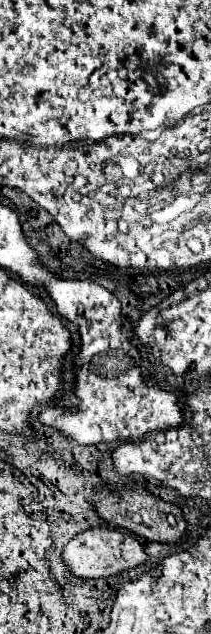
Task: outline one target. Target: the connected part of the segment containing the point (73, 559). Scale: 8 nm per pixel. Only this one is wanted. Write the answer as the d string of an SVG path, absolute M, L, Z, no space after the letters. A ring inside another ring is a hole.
M93 527L89 531L83 533L85 537L75 537L71 539L65 549L63 549L63 561L71 567L73 575L83 577L83 579L91 579L91 577L111 577L115 573L121 573L129 567L137 567L145 561L147 553L143 549L141 543L137 543L135 537L131 537L129 533L117 531L117 529L99 529Z

